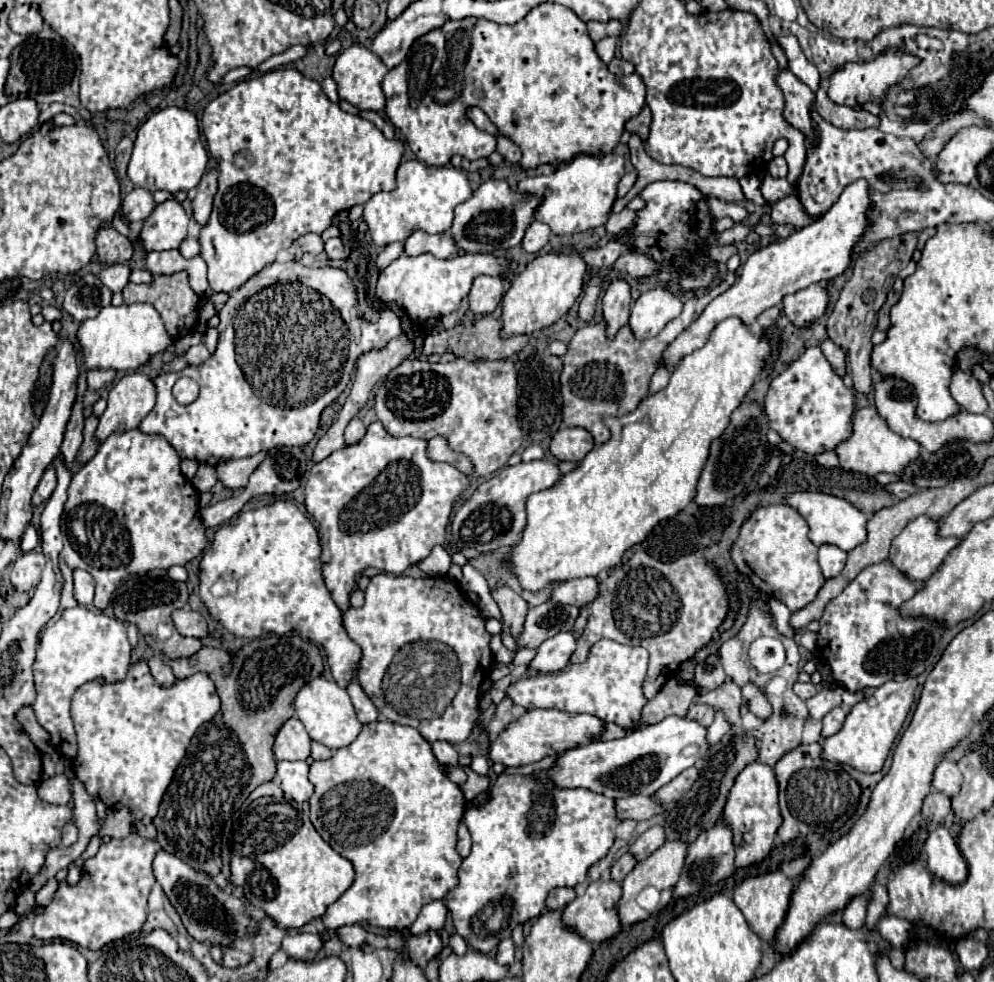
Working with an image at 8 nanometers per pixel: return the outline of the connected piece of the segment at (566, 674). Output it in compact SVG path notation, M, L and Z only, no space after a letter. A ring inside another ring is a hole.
M610 639L598 641L586 663L570 665L560 673L540 673L526 677L508 687L508 697L524 709L560 709L568 713L592 713L606 723L618 723L624 729L634 729L642 707L648 699L642 693L642 681L648 667L648 653L642 647L622 645Z

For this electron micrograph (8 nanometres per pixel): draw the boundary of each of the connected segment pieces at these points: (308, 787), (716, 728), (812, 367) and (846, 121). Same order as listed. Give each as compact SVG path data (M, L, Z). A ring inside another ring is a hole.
M278 761L278 779L282 781L286 799L304 803L314 793L314 785L308 781L306 761Z
M718 711L714 723L708 727L708 733L706 733L706 741L708 741L708 745L716 745L728 729L730 729L730 723L728 723L728 721L724 719L724 715Z
M810 347L770 383L764 397L764 411L774 429L784 441L806 453L824 453L836 449L852 435L854 393L832 371L832 365L822 355L820 347Z
M822 87L816 91L816 109L824 121L830 121L834 127L840 129L866 129L880 125L880 119L868 111L858 113L852 107L832 103Z

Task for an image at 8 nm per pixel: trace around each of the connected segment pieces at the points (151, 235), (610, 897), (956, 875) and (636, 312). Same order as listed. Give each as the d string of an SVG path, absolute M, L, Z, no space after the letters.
M170 199L156 205L140 231L142 249L146 253L178 249L186 239L188 221L190 219L178 201Z
M596 881L590 883L582 897L576 897L570 905L562 909L562 923L564 927L576 931L588 943L602 943L620 931L620 921L616 913L616 903L620 899L620 885L614 881Z
M942 825L936 827L934 831L930 831L924 851L930 859L928 861L930 873L934 877L938 877L940 881L958 885L968 877L968 865L960 853L956 841L948 833L948 829L944 829Z
M666 285L650 289L640 295L630 311L630 329L636 339L650 339L658 335L668 321L676 319L682 311L682 301L670 293Z

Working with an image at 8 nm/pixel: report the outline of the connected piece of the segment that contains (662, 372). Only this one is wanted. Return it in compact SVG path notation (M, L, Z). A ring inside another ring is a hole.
M660 367L660 369L654 373L654 377L652 377L652 381L650 381L648 395L650 395L650 393L658 393L658 391L662 391L662 389L668 385L668 379L670 379L670 373L668 373L668 371L670 371L670 369Z

